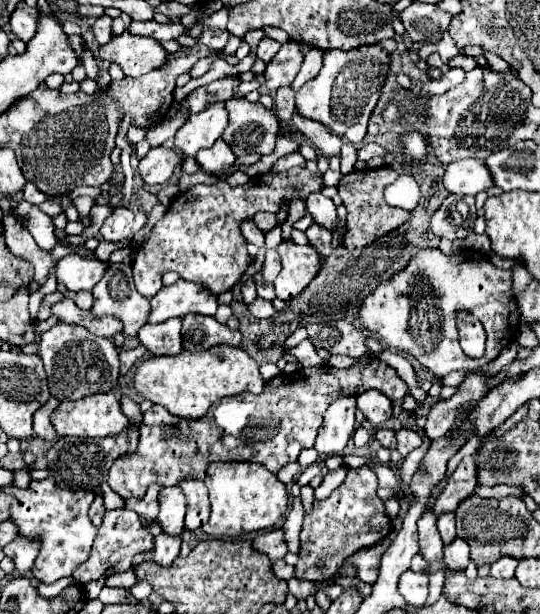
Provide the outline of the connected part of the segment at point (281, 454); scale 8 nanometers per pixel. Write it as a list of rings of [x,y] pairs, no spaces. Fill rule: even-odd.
[[[362,357],[358,365],[348,369],[322,365],[300,369],[292,375],[282,373],[270,379],[260,395],[242,393],[226,399],[226,403],[232,403],[232,421],[228,423],[228,429],[220,429],[208,415],[196,421],[184,421],[164,407],[152,405],[144,413],[140,425],[138,451],[114,461],[108,483],[124,499],[142,499],[152,483],[178,485],[182,479],[204,479],[206,467],[214,461],[252,461],[262,463],[270,473],[276,473],[280,467],[294,463],[302,449],[314,445],[324,411],[332,401],[338,397],[360,395],[368,389],[378,389],[390,401],[402,399],[408,391],[406,383],[388,363],[378,357]],[[240,449],[244,455],[240,455]]]

